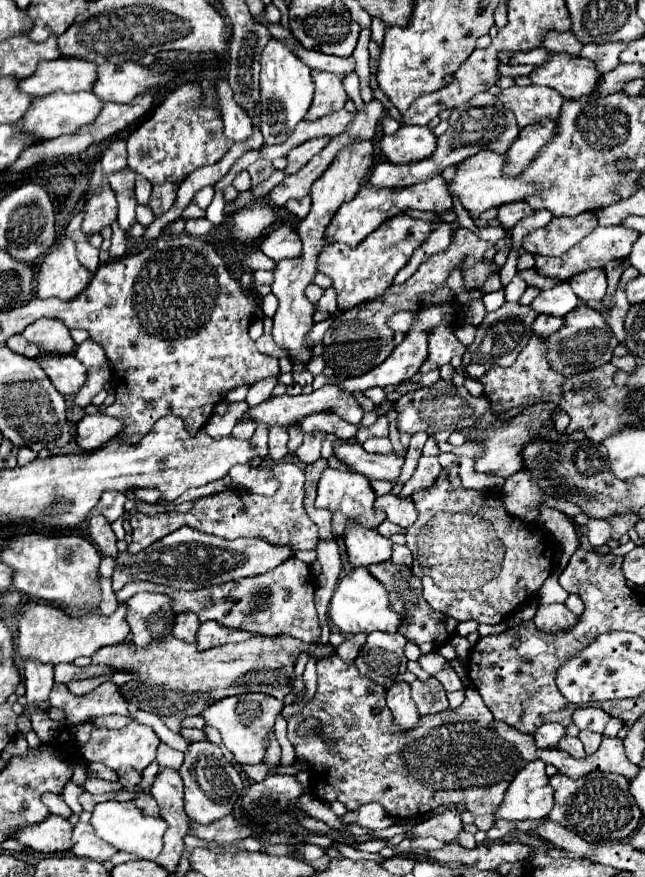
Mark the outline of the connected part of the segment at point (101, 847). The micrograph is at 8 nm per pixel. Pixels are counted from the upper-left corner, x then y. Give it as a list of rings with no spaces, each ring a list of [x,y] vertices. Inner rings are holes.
[[[77,823],[73,829],[73,839],[75,839],[75,847],[71,849],[71,853],[75,857],[87,857],[93,861],[109,861],[117,849],[109,843],[105,843],[103,839],[99,839],[95,835],[95,829],[91,827],[91,823]]]

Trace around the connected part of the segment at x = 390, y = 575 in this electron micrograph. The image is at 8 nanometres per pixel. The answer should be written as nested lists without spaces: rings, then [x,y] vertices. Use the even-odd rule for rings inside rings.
[[[387,561],[387,563],[379,563],[379,565],[371,565],[369,571],[371,571],[371,575],[375,575],[375,579],[379,579],[387,587],[387,591],[391,595],[391,605],[395,607],[395,611],[399,611],[401,615],[411,615],[411,619],[407,619],[407,623],[403,623],[403,627],[399,627],[399,633],[405,635],[409,641],[417,643],[421,653],[437,651],[447,639],[451,639],[451,635],[457,629],[457,621],[429,607],[429,603],[421,595],[421,579],[417,579],[409,567]]]

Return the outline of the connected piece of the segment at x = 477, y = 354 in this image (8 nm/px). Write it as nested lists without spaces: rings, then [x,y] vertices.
[[[503,303],[497,311],[487,313],[483,323],[477,327],[475,341],[467,347],[471,353],[473,363],[481,365],[499,365],[499,367],[511,367],[525,347],[525,343],[531,339],[533,331],[531,325],[535,321],[535,311],[531,311],[529,305],[519,305],[519,303]]]

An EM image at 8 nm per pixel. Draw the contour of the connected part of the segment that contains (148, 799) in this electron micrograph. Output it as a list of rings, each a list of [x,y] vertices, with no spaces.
[[[139,793],[139,799],[135,799],[135,803],[139,803],[139,807],[143,807],[143,811],[147,811],[147,815],[159,815],[157,803],[151,795],[147,793]]]

